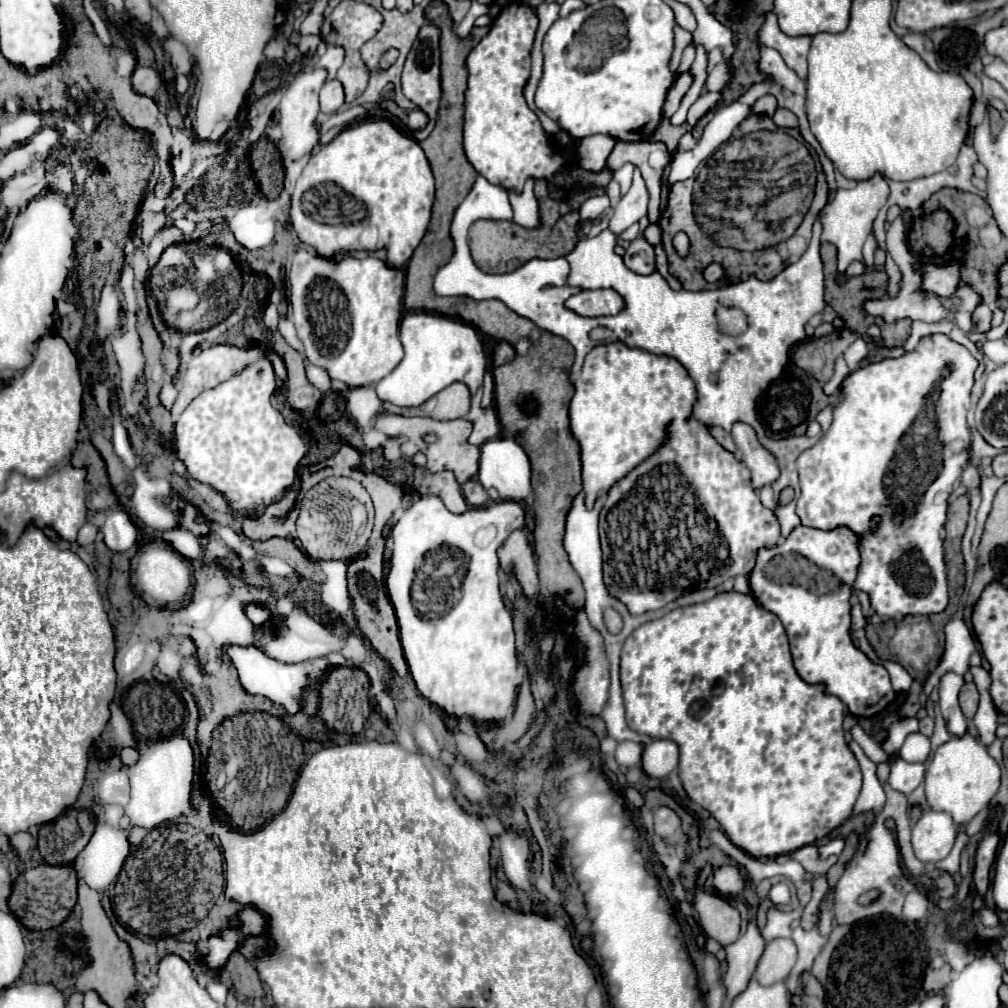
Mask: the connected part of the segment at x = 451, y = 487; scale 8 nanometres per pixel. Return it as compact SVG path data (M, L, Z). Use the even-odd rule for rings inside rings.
M451 471L425 473L419 479L419 489L439 495L445 501L447 509L451 509L453 513L463 513L467 509L467 501L461 507L461 483L455 481L455 475Z

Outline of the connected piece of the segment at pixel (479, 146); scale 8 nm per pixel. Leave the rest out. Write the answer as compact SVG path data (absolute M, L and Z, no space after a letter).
M511 3L495 17L489 33L471 49L465 63L469 73L463 122L465 155L479 175L513 191L521 191L527 177L545 177L551 183L553 173L573 159L571 151L557 153L551 147L537 115L527 107L523 97L535 31L535 9L525 3Z

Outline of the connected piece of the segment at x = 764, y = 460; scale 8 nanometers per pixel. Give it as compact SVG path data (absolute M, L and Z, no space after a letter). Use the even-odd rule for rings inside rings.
M737 421L731 429L731 435L737 443L739 459L751 469L753 487L761 489L763 485L773 483L779 477L779 467L777 467L775 457L771 457L771 451L759 445L755 429L751 429L751 425L747 423Z

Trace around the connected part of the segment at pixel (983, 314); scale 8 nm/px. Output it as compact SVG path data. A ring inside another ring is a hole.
M979 305L977 311L973 313L973 319L975 319L975 325L981 333L991 329L991 309L987 305Z

